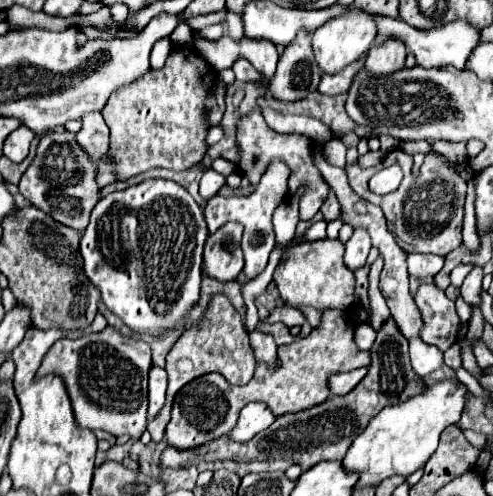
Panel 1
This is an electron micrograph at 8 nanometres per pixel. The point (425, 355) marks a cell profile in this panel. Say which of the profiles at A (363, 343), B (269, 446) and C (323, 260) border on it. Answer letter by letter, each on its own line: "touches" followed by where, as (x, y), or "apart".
A: apart
B: touches (410, 360)
C: apart

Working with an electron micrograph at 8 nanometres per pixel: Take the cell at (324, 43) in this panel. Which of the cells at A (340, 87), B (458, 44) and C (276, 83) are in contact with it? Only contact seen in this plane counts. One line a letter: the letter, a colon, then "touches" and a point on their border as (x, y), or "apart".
A: touches (343, 68)
B: touches (376, 28)
C: touches (314, 55)

